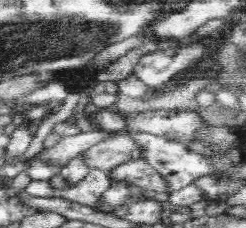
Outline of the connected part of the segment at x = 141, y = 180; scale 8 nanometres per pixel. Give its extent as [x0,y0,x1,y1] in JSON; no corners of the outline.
[108,158,164,192]

